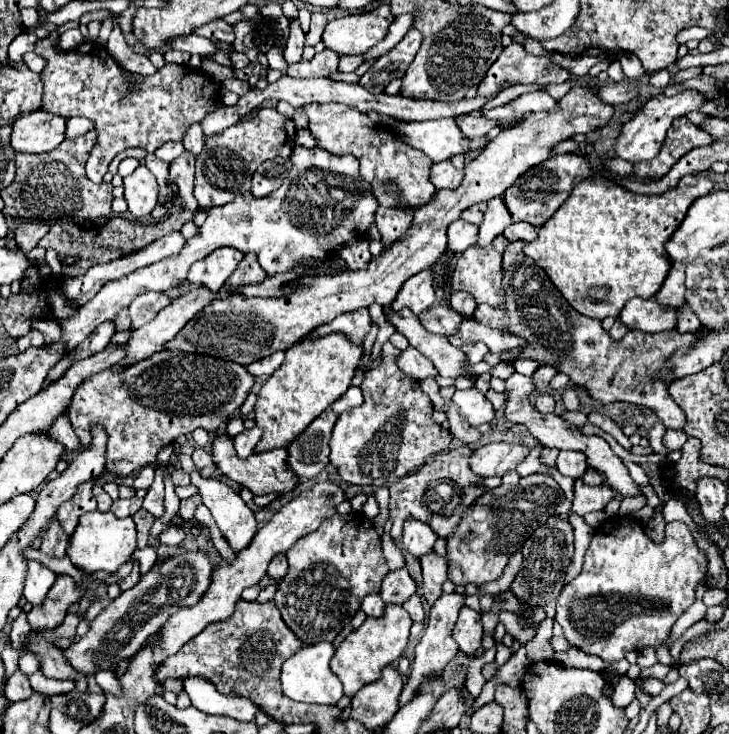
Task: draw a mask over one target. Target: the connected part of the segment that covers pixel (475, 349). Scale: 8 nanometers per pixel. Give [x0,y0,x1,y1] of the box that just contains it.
[465,343,487,365]

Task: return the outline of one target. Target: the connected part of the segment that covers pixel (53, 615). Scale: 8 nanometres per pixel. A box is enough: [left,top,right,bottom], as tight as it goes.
[27,575,83,631]

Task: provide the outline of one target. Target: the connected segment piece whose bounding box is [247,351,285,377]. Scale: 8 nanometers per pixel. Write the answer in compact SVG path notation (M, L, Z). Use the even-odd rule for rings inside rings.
M279 351L279 353L273 353L273 355L265 357L265 359L259 359L259 361L251 363L251 365L247 365L247 371L249 371L253 377L271 375L271 373L273 373L277 367L281 367L281 363L283 363L283 357L285 357L285 353L283 353L283 351Z

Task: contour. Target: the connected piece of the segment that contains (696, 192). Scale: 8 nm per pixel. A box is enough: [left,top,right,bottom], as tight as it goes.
[523,173,711,321]

